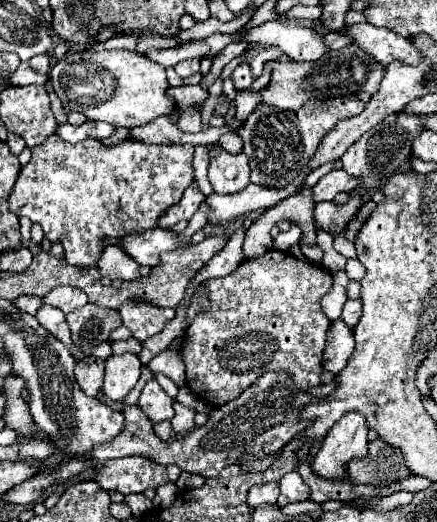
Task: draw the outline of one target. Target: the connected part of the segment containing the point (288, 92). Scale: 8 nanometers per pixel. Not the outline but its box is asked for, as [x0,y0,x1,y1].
[259,44,385,110]

